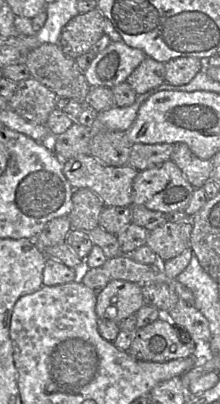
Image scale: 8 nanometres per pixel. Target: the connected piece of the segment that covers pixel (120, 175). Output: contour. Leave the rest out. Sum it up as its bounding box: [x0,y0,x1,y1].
[63,154,138,207]

